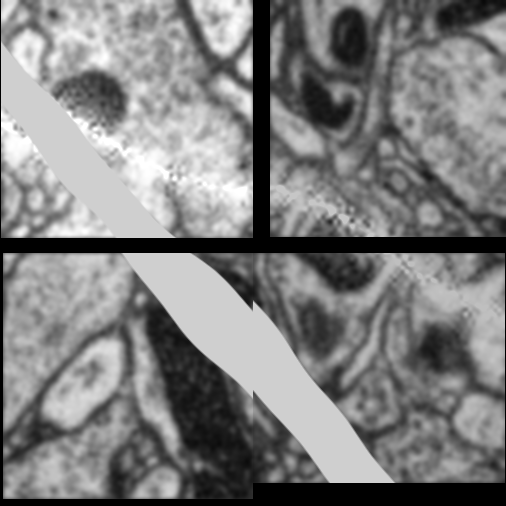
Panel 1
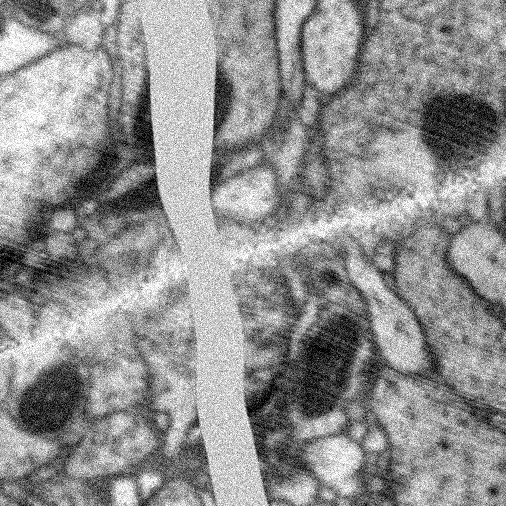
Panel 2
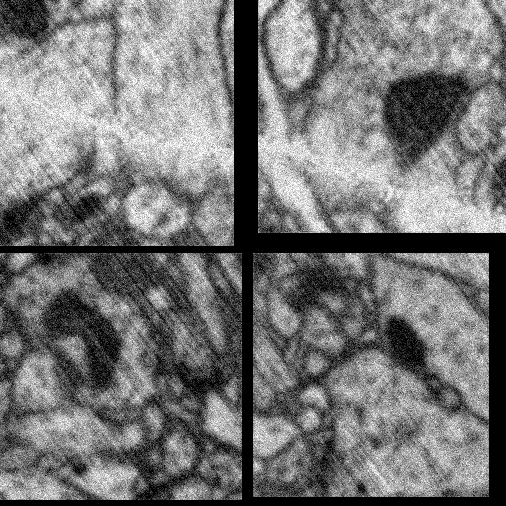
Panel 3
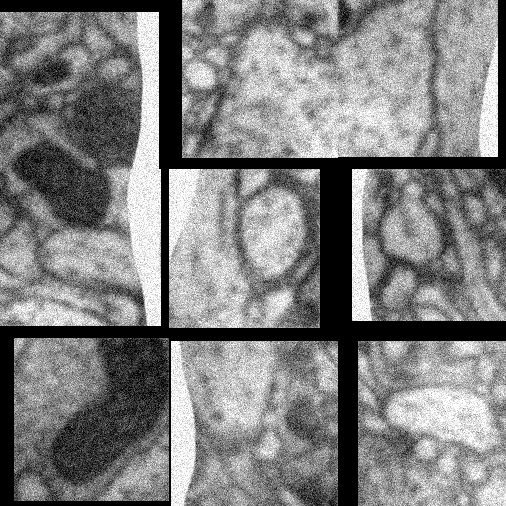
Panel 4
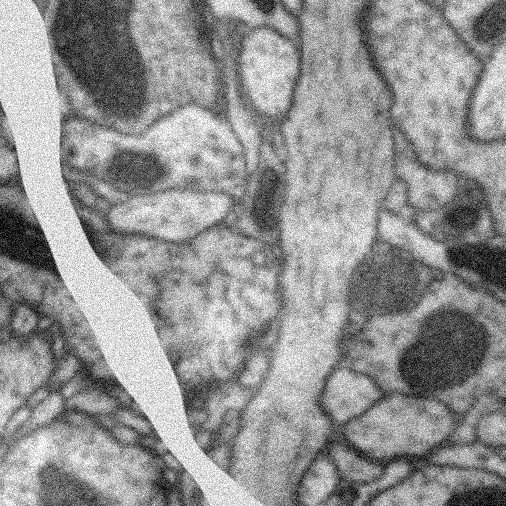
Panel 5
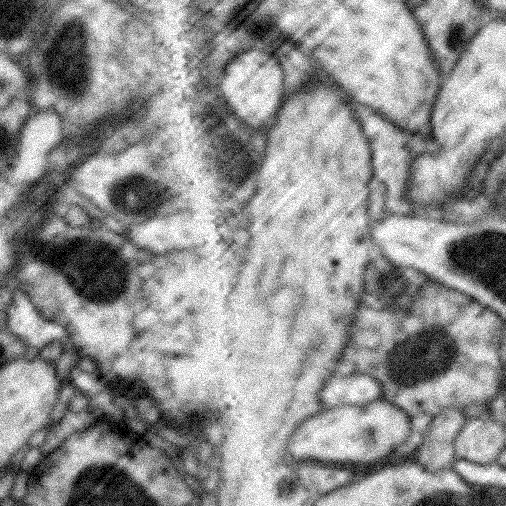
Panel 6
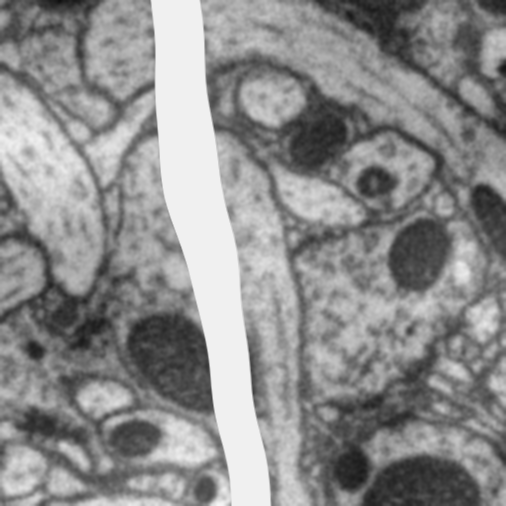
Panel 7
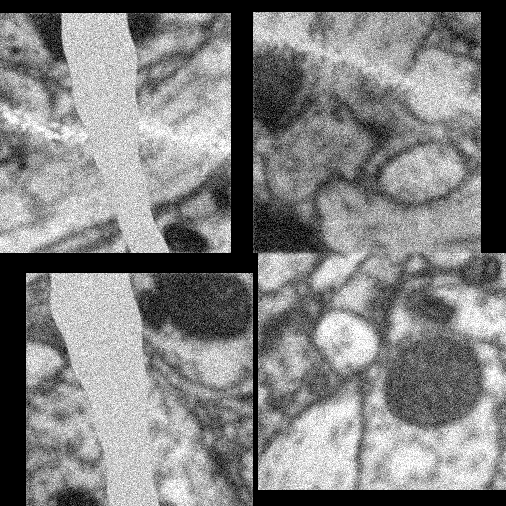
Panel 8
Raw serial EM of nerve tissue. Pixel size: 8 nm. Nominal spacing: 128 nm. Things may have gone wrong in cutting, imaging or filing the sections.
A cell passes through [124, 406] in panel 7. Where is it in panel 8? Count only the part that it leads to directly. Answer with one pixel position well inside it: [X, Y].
[350, 341]

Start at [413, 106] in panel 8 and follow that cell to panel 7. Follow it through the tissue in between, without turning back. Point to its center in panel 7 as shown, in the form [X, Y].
[316, 201]

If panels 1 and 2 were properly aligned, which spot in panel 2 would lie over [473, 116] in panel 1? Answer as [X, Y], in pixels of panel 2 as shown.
[22, 152]

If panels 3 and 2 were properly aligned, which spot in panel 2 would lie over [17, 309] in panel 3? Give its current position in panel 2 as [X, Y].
[26, 323]

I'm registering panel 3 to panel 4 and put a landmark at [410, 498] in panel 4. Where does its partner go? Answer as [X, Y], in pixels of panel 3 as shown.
[328, 310]

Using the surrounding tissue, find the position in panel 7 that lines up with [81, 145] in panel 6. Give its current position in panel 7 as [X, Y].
[451, 130]

